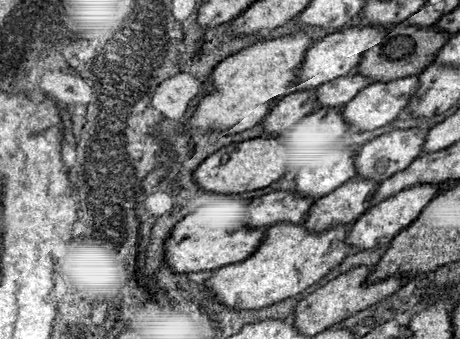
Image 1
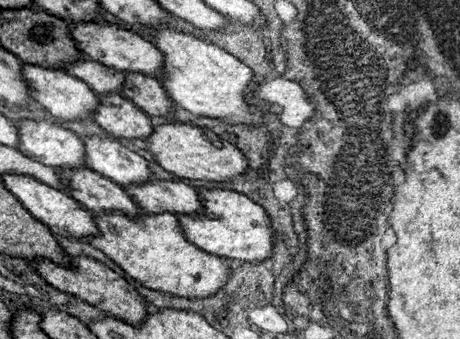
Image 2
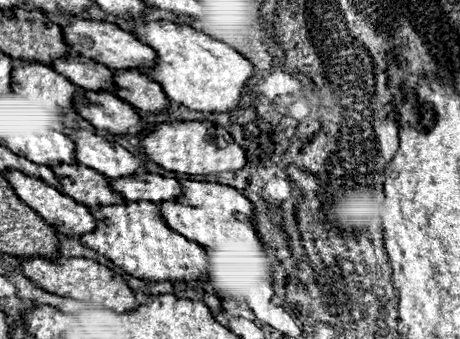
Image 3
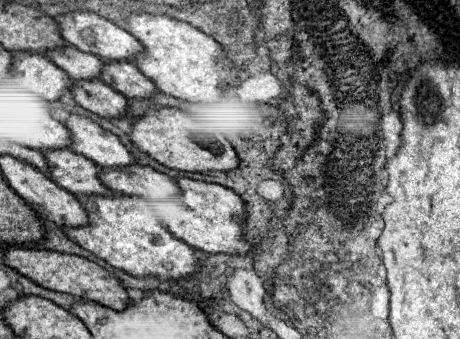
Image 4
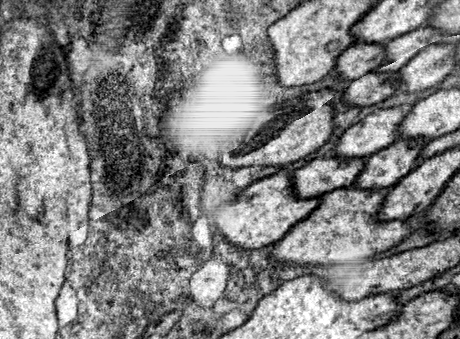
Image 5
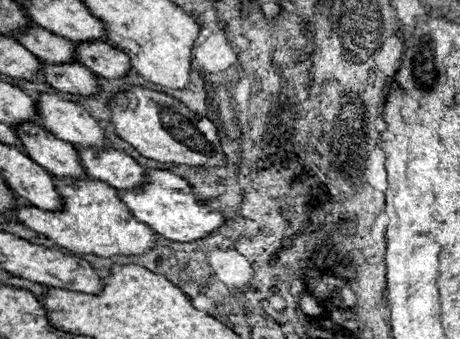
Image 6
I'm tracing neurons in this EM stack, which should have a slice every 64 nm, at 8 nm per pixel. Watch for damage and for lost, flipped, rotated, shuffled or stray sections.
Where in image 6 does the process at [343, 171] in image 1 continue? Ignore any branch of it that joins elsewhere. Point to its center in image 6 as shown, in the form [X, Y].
[65, 119]

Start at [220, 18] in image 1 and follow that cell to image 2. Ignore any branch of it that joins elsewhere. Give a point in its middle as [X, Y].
[232, 4]

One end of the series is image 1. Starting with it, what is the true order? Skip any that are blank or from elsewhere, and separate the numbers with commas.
1, 2, 3, 4, 5, 6

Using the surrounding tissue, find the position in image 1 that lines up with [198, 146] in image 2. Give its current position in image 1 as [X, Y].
[249, 155]

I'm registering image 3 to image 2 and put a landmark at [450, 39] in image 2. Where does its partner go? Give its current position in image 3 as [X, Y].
[436, 43]

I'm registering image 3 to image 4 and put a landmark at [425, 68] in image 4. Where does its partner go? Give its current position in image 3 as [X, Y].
[417, 71]

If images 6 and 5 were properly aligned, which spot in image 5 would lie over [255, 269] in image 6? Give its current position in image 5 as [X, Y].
[191, 274]

